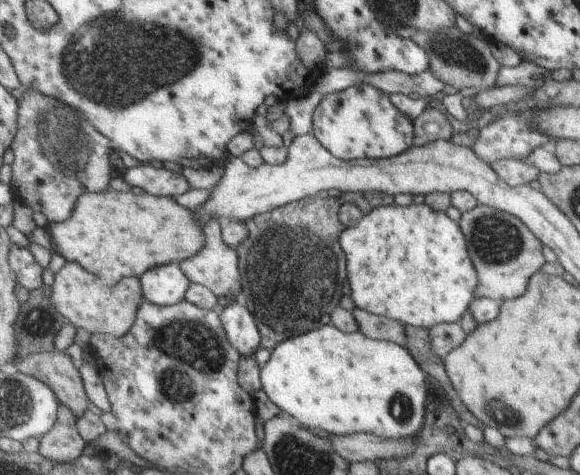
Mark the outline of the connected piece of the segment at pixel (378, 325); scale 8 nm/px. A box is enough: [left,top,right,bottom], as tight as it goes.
[353,308,407,347]

